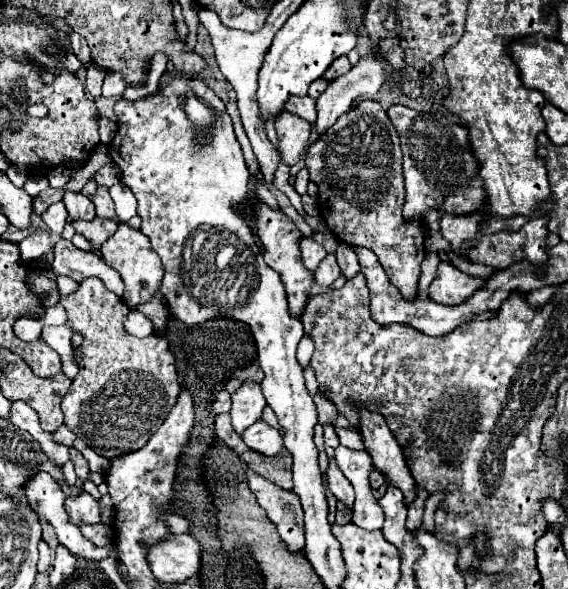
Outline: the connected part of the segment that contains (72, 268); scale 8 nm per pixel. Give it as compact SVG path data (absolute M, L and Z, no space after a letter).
M64 238L58 240L58 244L54 244L52 270L56 274L64 274L80 282L88 276L98 276L100 280L104 280L106 288L112 290L116 296L124 294L124 282L120 280L120 274L114 268L108 268L108 264L104 264L104 260L98 254L80 250Z

